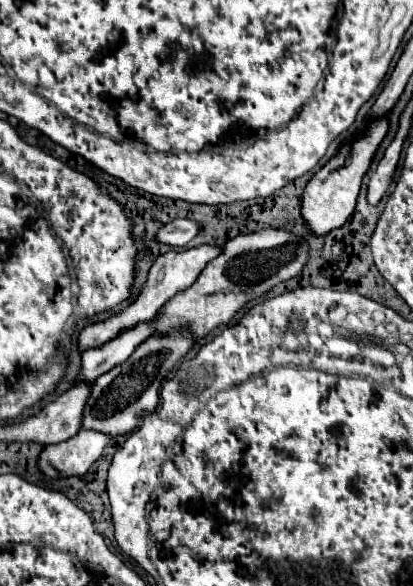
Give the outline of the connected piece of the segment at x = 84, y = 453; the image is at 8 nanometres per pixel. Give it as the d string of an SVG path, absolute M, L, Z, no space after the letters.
M79 431L63 443L45 445L37 457L37 467L47 479L81 477L99 459L109 441L111 439L103 433Z

